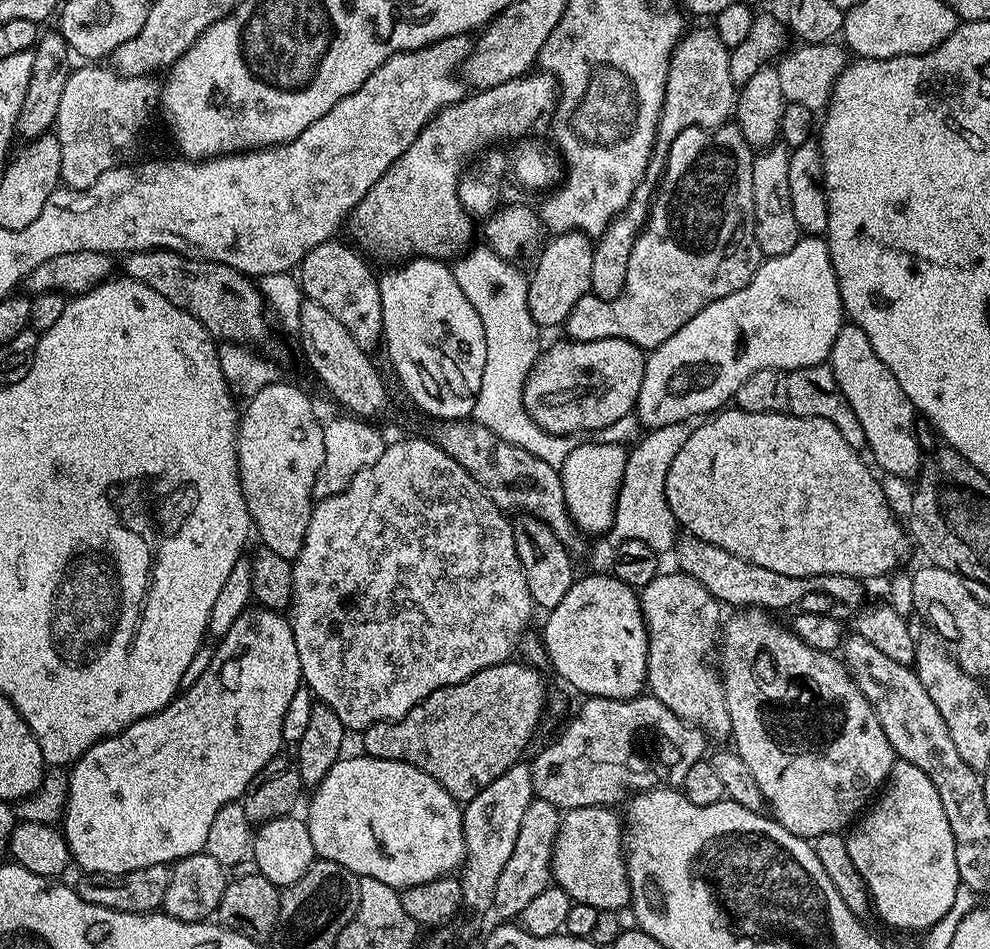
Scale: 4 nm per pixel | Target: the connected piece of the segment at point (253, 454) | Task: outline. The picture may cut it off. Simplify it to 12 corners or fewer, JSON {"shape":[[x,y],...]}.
{"shape":[[277,382],[243,409],[240,485],[259,543],[293,561],[324,430]]}

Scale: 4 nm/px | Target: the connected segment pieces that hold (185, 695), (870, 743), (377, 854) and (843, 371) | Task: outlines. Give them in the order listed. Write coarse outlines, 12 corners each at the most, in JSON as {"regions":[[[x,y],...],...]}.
{"regions":[[[251,606],[204,673],[68,772],[81,873],[204,851],[302,687]],[[723,621],[735,755],[772,819],[847,829],[894,763],[843,659]],[[359,755],[315,785],[317,857],[397,890],[464,863],[464,813]],[[845,323],[830,367],[875,467],[921,471],[912,403]]]}

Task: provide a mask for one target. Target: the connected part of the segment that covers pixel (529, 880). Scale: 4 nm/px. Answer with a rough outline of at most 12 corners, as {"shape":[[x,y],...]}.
{"shape":[[533,798],[494,886],[492,908],[516,918],[550,886],[561,809]]}

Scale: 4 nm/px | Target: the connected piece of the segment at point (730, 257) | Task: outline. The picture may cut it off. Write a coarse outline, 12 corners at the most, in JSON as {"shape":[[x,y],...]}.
{"shape":[[686,130],[616,304],[578,298],[568,340],[645,350],[760,267],[754,152]]}

